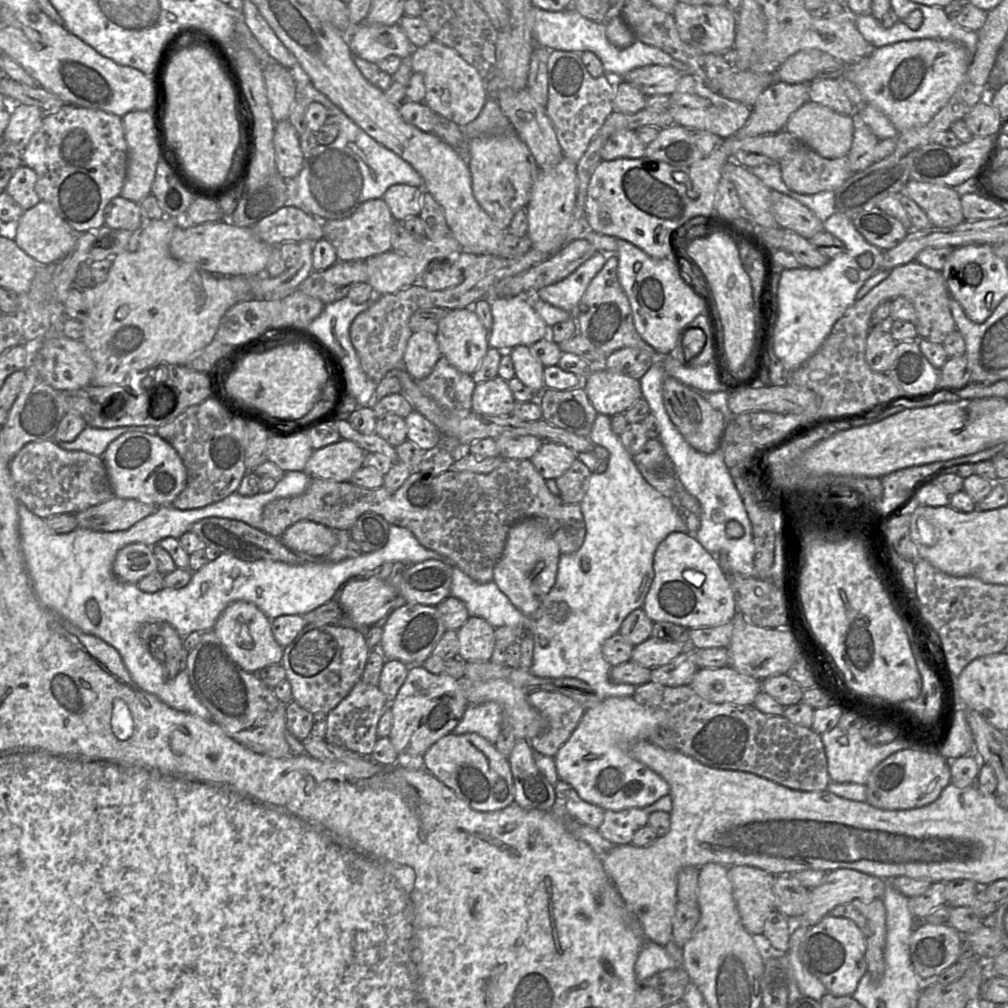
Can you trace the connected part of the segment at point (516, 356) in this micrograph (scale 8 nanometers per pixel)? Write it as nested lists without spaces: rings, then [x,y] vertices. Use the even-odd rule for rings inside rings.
[[[516,346],[510,356],[513,361],[515,376],[535,394],[540,395],[546,388],[544,385],[544,366],[536,358],[529,346]]]

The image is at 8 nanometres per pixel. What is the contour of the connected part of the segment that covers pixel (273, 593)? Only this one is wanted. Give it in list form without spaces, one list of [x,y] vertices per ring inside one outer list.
[[[287,471],[285,472],[283,478],[277,482],[275,488],[269,492],[259,492],[258,494],[254,496],[242,496],[240,495],[237,491],[232,493],[231,495],[227,496],[226,498],[215,502],[213,504],[210,504],[208,506],[205,506],[203,508],[194,508],[194,509],[188,509],[188,510],[179,510],[173,505],[165,505],[161,506],[160,508],[157,508],[157,510],[152,513],[151,515],[143,518],[142,520],[138,521],[134,525],[132,525],[130,528],[126,530],[120,530],[120,531],[114,531],[114,532],[104,532],[104,531],[93,531],[93,530],[88,530],[88,529],[83,529],[83,528],[77,528],[73,531],[70,531],[68,533],[56,533],[52,531],[46,524],[45,519],[37,516],[33,512],[31,512],[28,507],[22,503],[18,502],[18,514],[19,514],[19,531],[20,531],[20,538],[21,538],[21,545],[22,545],[22,550],[24,554],[24,560],[25,560],[25,565],[26,569],[28,572],[28,575],[30,577],[34,592],[41,602],[43,606],[48,608],[49,610],[55,612],[56,614],[60,615],[61,617],[65,618],[69,622],[71,622],[73,625],[75,625],[77,628],[79,628],[81,631],[83,631],[86,634],[90,634],[93,636],[96,636],[112,647],[114,647],[119,654],[121,655],[121,658],[123,660],[124,665],[126,666],[132,680],[134,683],[141,688],[142,690],[156,696],[159,698],[162,702],[164,702],[166,705],[169,707],[181,711],[181,712],[186,712],[195,716],[198,716],[202,719],[210,719],[210,714],[208,710],[203,706],[203,704],[200,702],[198,697],[196,696],[196,693],[194,689],[192,688],[192,685],[189,680],[189,676],[187,673],[186,668],[182,669],[175,678],[171,680],[166,680],[163,674],[163,666],[162,663],[159,662],[157,659],[155,659],[147,650],[147,648],[144,646],[143,642],[138,636],[138,628],[145,623],[153,623],[153,622],[166,622],[170,624],[174,629],[177,631],[178,635],[184,640],[190,633],[198,631],[198,632],[205,632],[212,630],[218,617],[220,614],[224,611],[224,609],[230,605],[233,602],[236,601],[246,601],[246,602],[251,602],[255,604],[267,617],[269,617],[271,620],[277,618],[280,615],[301,615],[303,616],[304,614],[318,608],[319,606],[331,601],[334,599],[340,588],[349,580],[358,577],[360,574],[373,570],[381,565],[383,565],[385,562],[403,562],[406,563],[405,557],[403,558],[403,555],[400,555],[402,551],[404,551],[404,546],[409,553],[411,548],[410,544],[405,541],[400,539],[400,536],[405,537],[404,535],[401,534],[401,530],[406,530],[409,533],[412,533],[408,528],[406,527],[401,527],[397,525],[392,525],[390,524],[389,526],[389,535],[388,535],[388,541],[385,544],[384,547],[381,549],[371,552],[371,553],[363,553],[358,557],[348,557],[340,562],[337,563],[312,563],[312,562],[307,562],[304,564],[299,564],[299,565],[290,565],[281,561],[272,561],[272,560],[257,560],[257,561],[243,561],[240,559],[237,559],[229,554],[222,553],[220,557],[218,557],[216,560],[208,562],[206,565],[201,567],[198,571],[192,572],[191,580],[190,582],[183,588],[180,589],[173,589],[173,588],[163,588],[162,590],[155,592],[155,593],[146,593],[141,591],[137,585],[134,584],[129,584],[129,583],[124,583],[119,581],[114,573],[113,573],[113,563],[116,557],[117,552],[123,548],[124,546],[132,543],[142,543],[145,544],[149,547],[153,547],[154,545],[158,544],[159,541],[161,541],[164,538],[167,537],[172,537],[179,539],[184,533],[190,530],[191,526],[204,519],[204,518],[209,518],[209,517],[218,517],[218,518],[227,518],[227,519],[232,519],[232,520],[238,520],[245,522],[246,524],[258,529],[258,526],[260,530],[262,530],[262,513],[264,507],[271,501],[277,499],[277,498],[285,498],[285,497],[292,497],[296,495],[302,494],[307,487],[310,484],[311,477],[305,472],[305,471]]]

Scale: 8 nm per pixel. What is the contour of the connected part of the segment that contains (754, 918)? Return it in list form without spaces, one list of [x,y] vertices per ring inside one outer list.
[[[747,865],[729,866],[728,876],[743,926],[752,935],[762,934],[768,915],[775,910],[775,876]]]

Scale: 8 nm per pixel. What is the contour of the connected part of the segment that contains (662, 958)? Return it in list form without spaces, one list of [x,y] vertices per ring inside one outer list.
[[[647,940],[636,960],[634,970],[638,983],[652,975],[676,967],[676,962],[665,948],[651,940]]]

